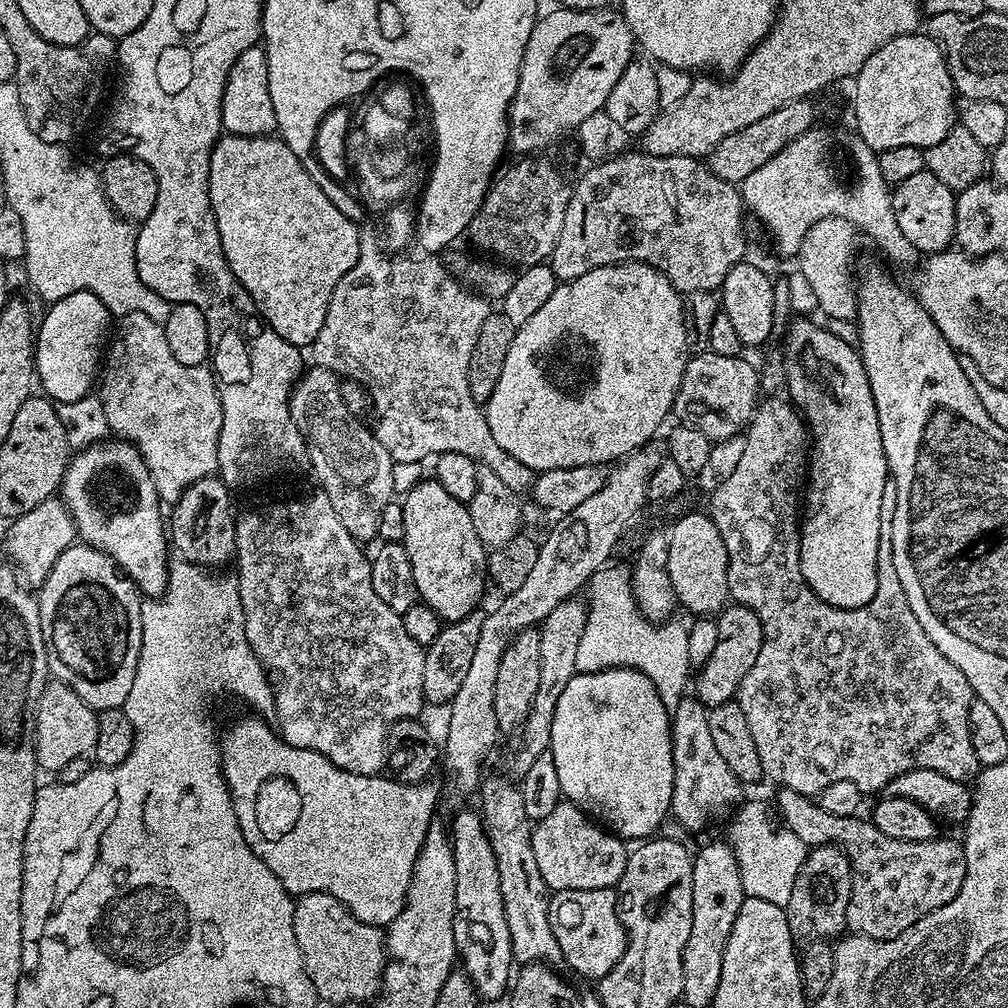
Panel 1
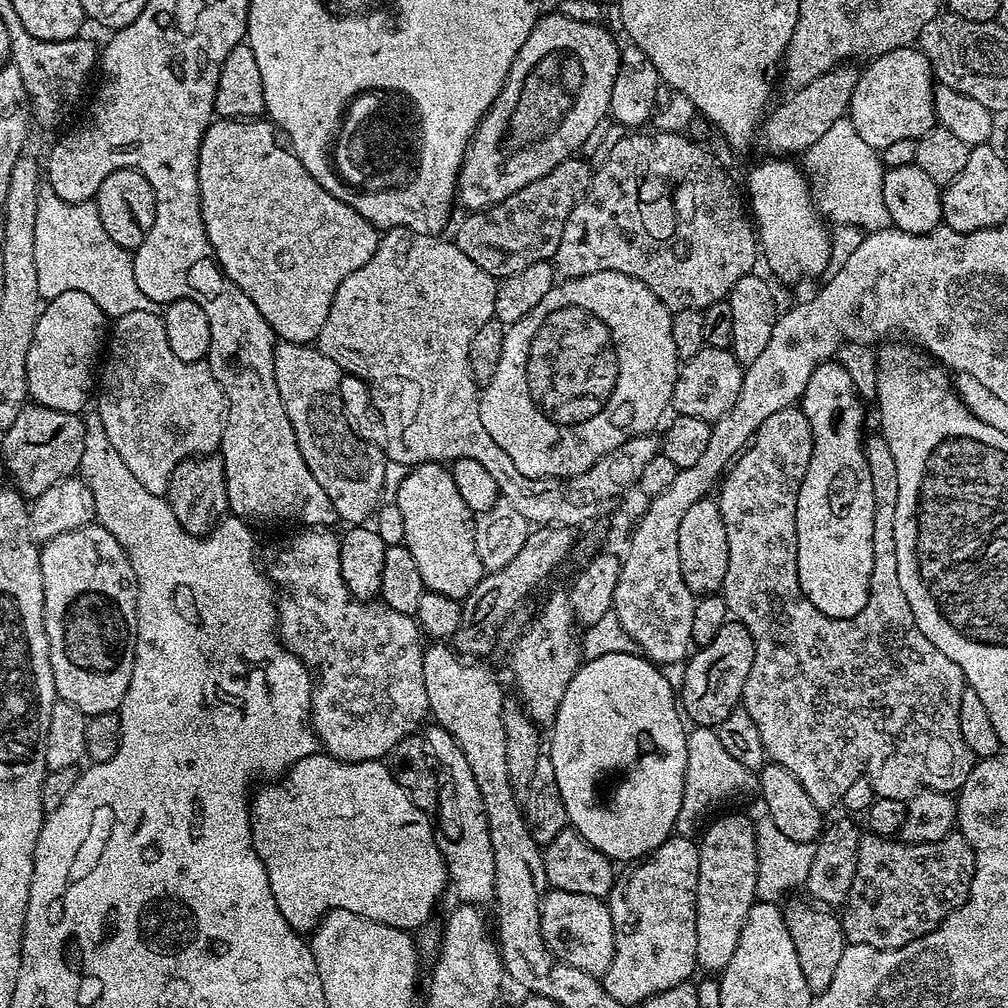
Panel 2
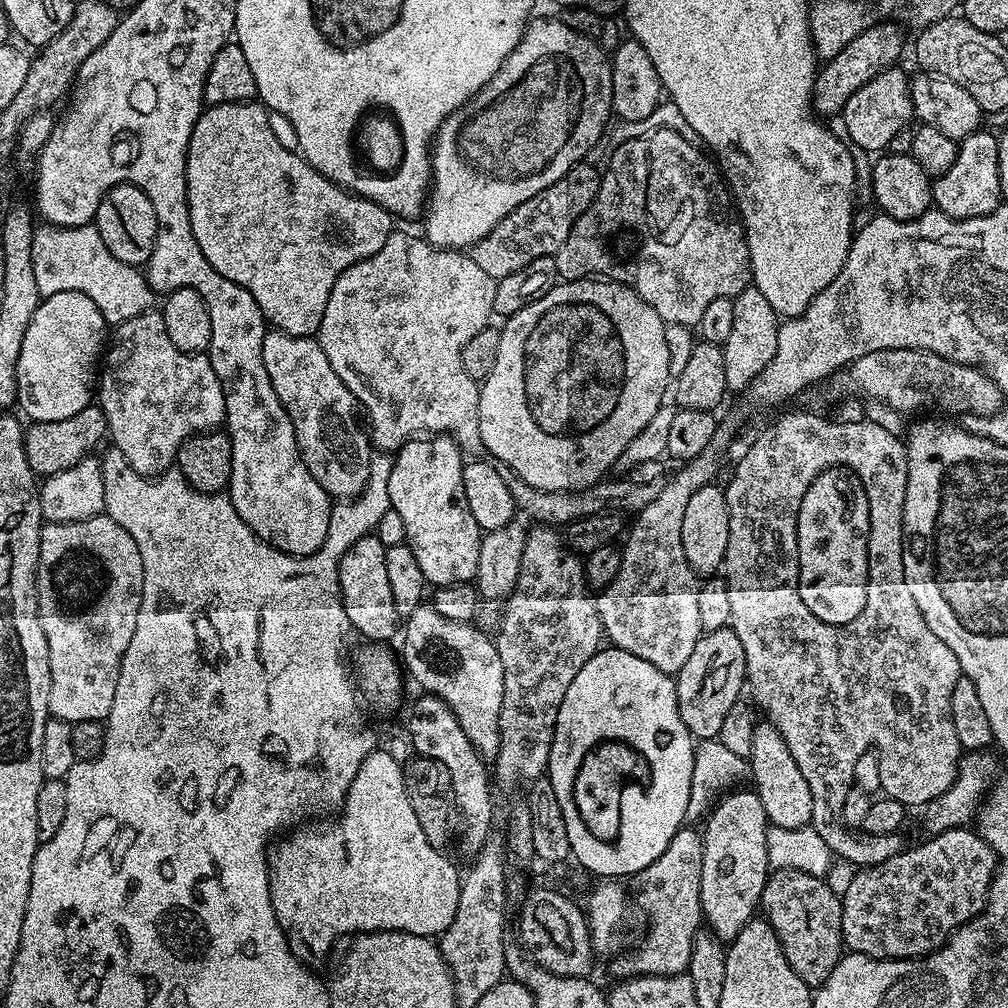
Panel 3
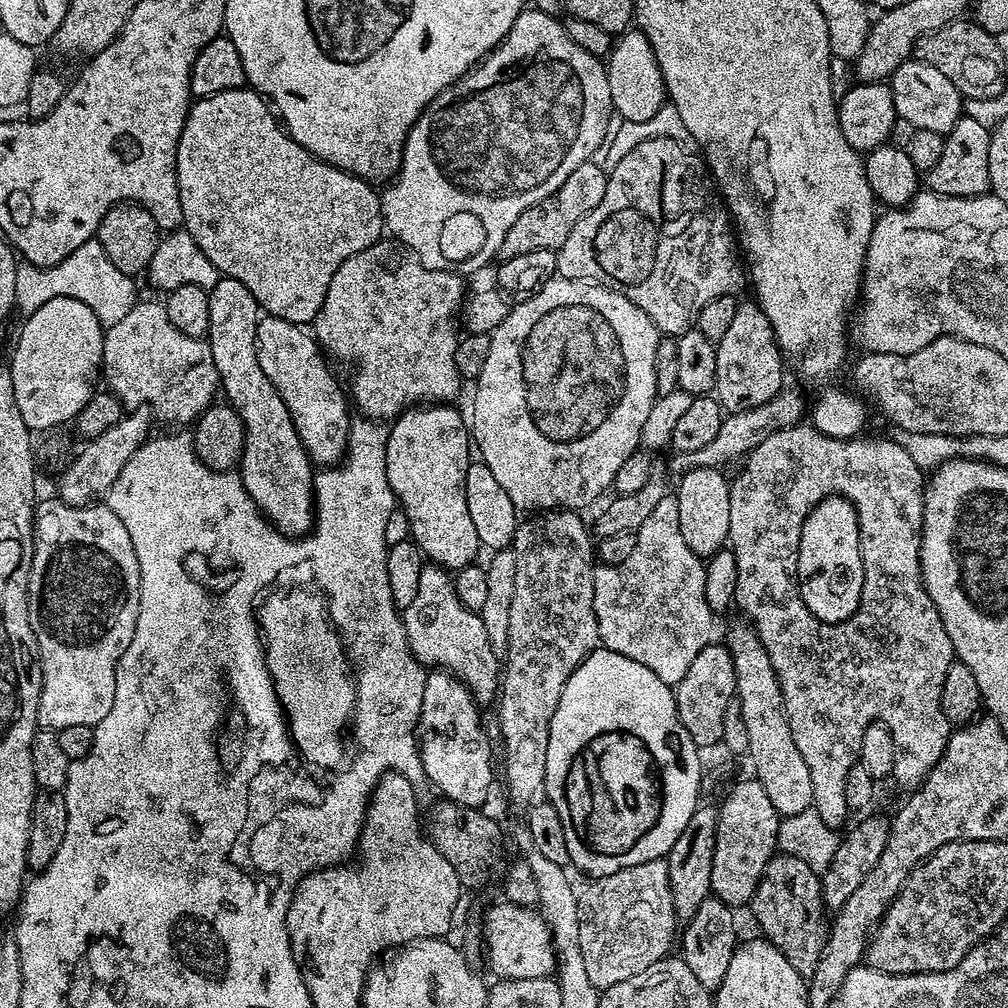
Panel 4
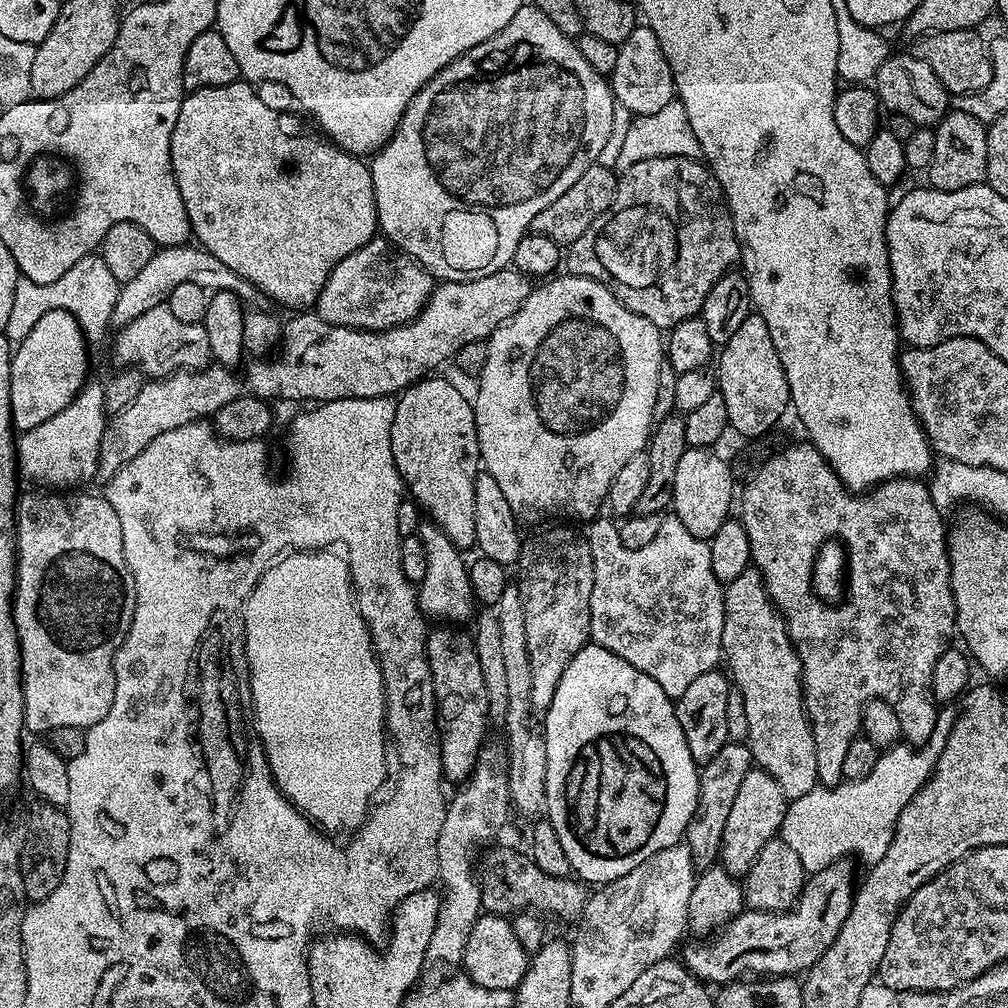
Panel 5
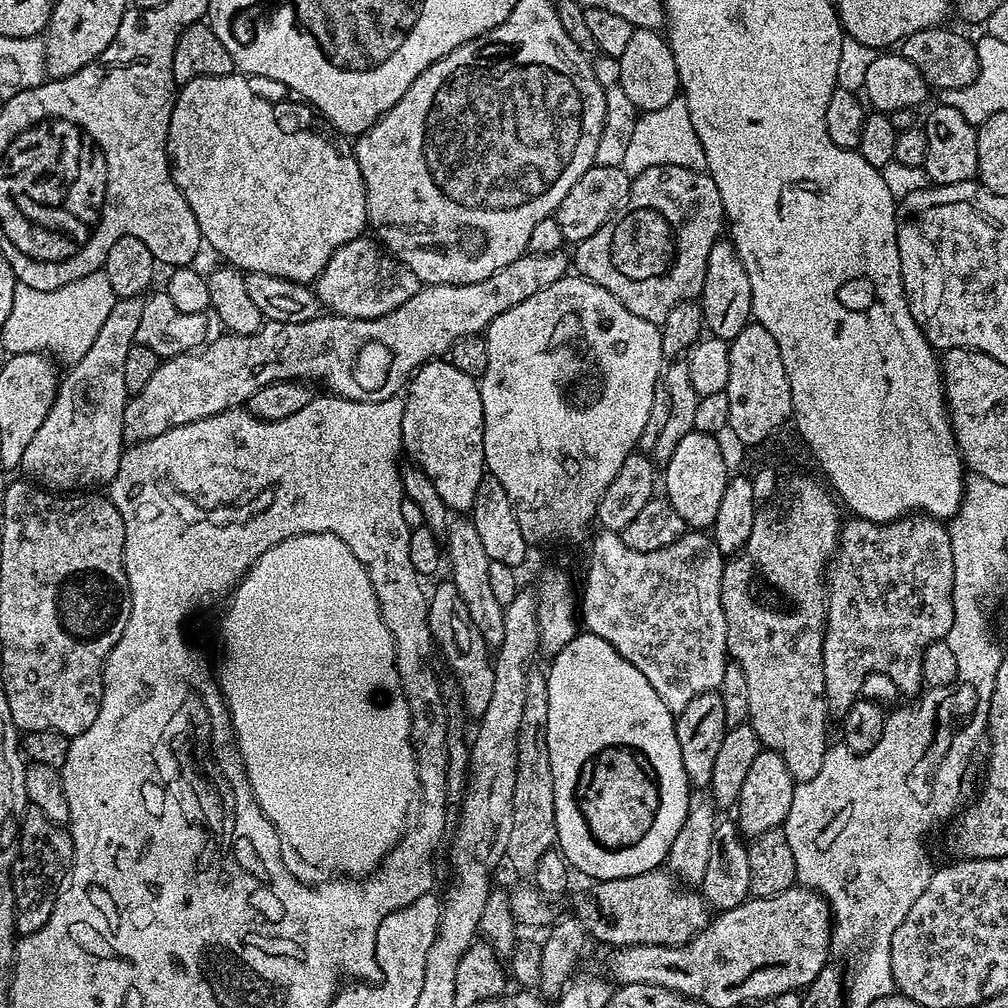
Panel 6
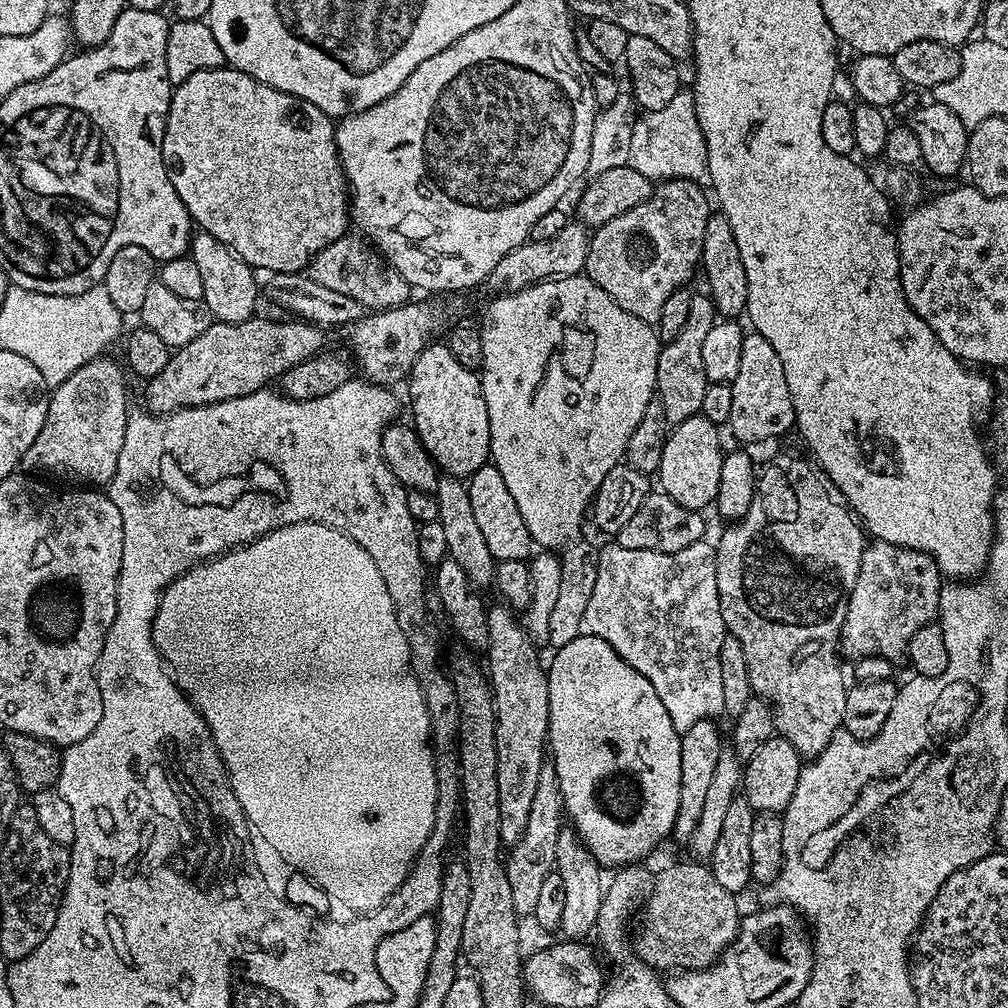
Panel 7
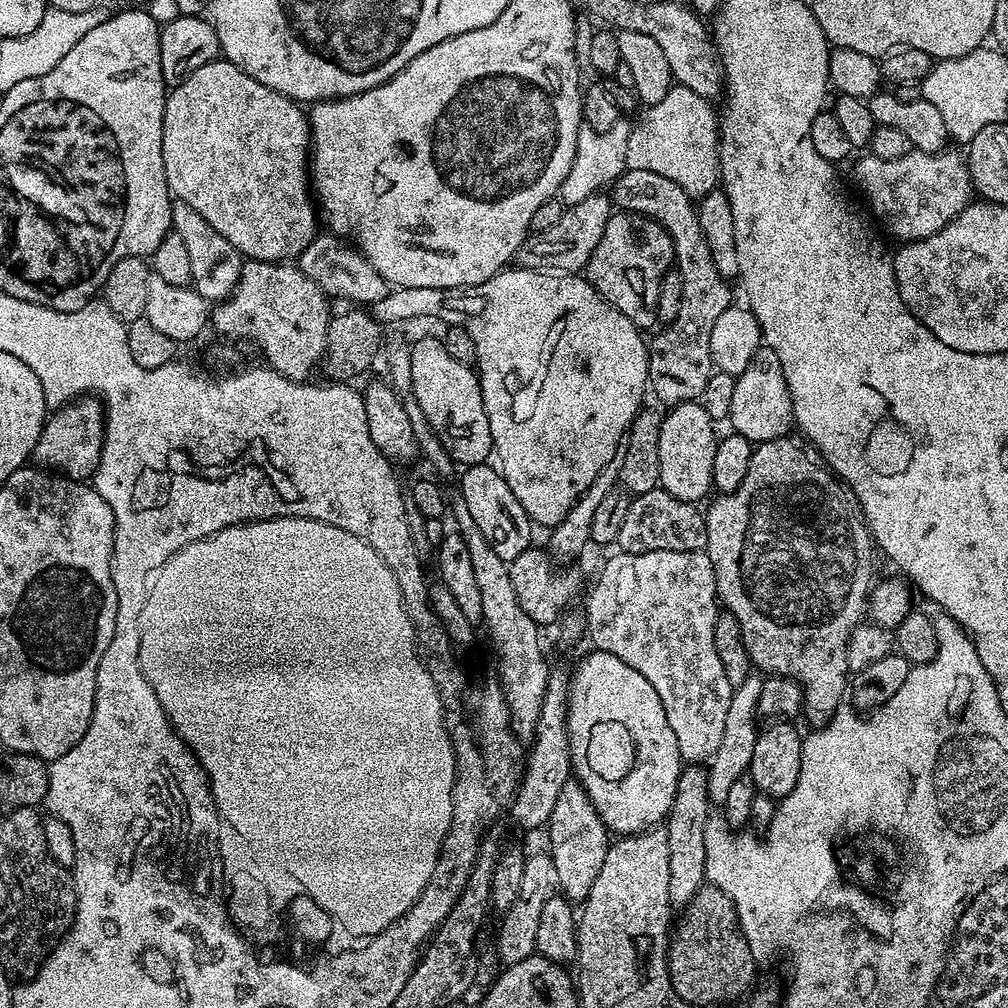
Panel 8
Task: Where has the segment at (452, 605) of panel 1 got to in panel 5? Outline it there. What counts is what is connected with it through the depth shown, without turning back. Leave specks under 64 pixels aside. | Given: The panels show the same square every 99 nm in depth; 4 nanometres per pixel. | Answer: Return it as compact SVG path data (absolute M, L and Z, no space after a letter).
M421 378L399 393L394 410L394 426L390 426L390 450L394 450L394 462L400 471L411 499L420 505L427 519L437 524L461 550L471 549L476 543L474 530L474 482L476 473L481 471L476 409L448 380Z

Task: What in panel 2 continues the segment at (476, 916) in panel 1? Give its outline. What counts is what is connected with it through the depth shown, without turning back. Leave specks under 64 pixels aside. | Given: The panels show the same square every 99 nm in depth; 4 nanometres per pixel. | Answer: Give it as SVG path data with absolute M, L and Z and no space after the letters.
M439 726L425 727L422 735L428 745L432 759L439 768L438 776L438 827L435 829L436 845L444 859L448 870L448 884L456 891L456 900L461 904L477 906L491 905L496 898L494 886L494 846L490 846L490 830L486 822L486 806L482 806L482 790L478 790L478 782L474 782L474 773L470 770L470 762L466 762L466 754L462 754L460 743Z

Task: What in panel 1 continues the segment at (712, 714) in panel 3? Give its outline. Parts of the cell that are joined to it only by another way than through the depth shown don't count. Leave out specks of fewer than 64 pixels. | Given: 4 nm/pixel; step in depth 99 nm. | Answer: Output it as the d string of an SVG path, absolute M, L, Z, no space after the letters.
M735 602L729 603L724 611L715 617L718 626L718 646L710 653L710 658L698 670L694 680L694 695L708 708L725 704L739 693L742 678L750 674L750 666L754 666L758 658L758 650L762 650L764 635L762 622L758 622L758 614L746 606Z

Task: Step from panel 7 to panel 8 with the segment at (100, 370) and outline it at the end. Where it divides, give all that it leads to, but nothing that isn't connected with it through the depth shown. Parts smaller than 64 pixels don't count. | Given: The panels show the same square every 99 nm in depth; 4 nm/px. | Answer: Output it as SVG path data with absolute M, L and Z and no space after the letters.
M89 394L79 397L63 408L57 408L44 421L44 429L36 443L37 465L69 480L87 481L95 477L104 445L104 405Z

